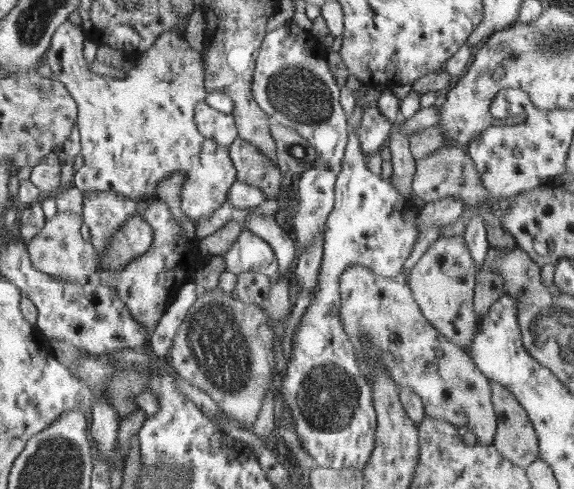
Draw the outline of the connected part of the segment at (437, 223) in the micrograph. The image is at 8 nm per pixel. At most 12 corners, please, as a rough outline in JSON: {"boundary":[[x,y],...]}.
{"boundary":[[445,197],[419,214],[418,245],[405,261],[400,279],[458,223],[463,203]]}

